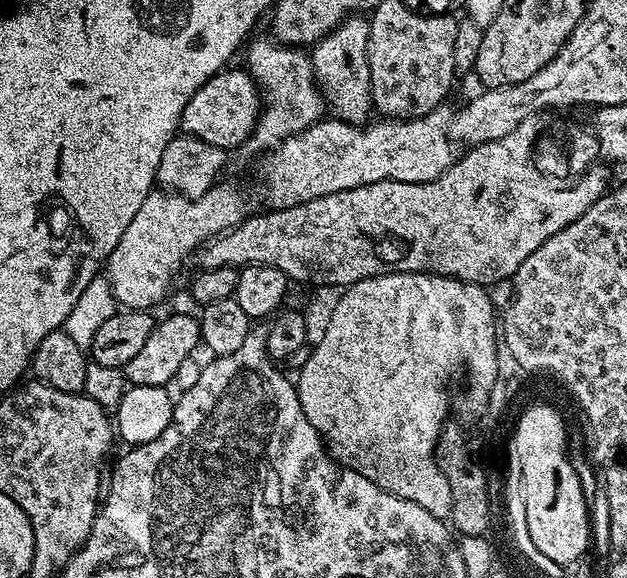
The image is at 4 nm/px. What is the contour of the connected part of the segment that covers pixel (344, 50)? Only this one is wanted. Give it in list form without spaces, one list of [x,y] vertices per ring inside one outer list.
[[[367,15],[346,16],[343,22],[317,44],[311,45],[312,69],[327,111],[337,120],[363,125],[373,115],[372,83],[370,82],[370,20]]]

